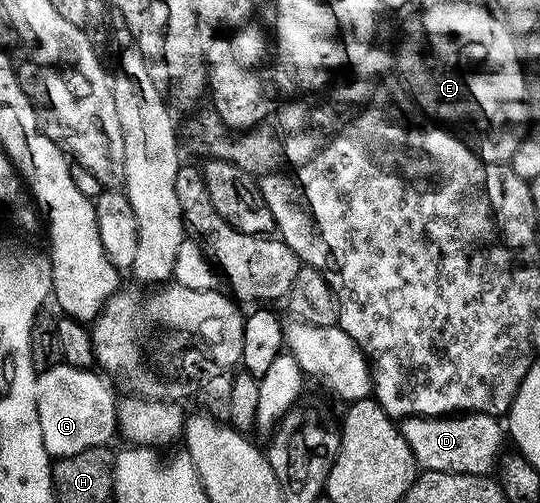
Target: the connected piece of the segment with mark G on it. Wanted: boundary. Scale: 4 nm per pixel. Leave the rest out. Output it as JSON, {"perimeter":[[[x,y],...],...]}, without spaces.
{"perimeter":[[[64,363],[51,367],[50,369],[44,370],[38,376],[37,379],[37,414],[39,415],[39,427],[43,431],[43,447],[48,451],[50,458],[60,459],[62,457],[70,457],[75,455],[79,451],[87,451],[91,447],[99,447],[100,445],[108,446],[110,444],[109,440],[112,439],[113,433],[118,432],[117,428],[117,406],[119,404],[118,398],[113,398],[113,389],[108,385],[110,382],[106,380],[100,372],[94,371],[93,369],[80,369],[74,365],[66,365]]]}

